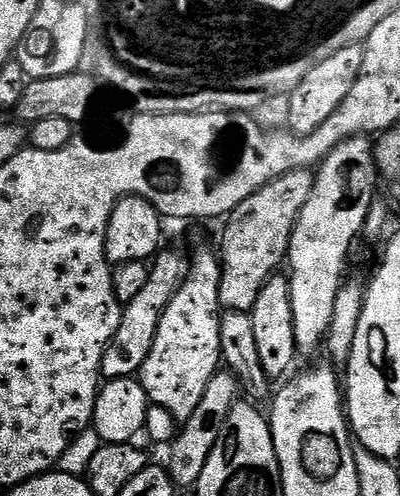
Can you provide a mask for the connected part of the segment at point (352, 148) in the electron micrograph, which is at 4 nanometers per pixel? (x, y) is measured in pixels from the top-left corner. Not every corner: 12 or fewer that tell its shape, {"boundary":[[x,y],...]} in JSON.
{"boundary":[[366,135],[318,165],[289,242],[299,356],[324,347],[381,173]]}

